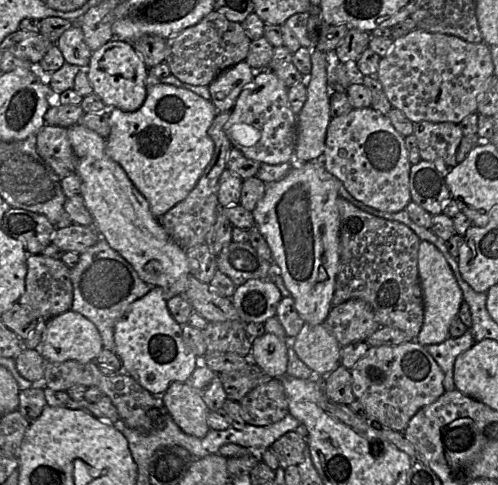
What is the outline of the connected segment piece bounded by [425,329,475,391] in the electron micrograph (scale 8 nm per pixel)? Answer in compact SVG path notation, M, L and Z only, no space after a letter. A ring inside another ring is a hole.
M468 329L458 338L449 337L442 343L425 346L444 373L443 384L445 391L456 389L454 383L454 364L456 358L462 352L470 349L474 344L475 340Z

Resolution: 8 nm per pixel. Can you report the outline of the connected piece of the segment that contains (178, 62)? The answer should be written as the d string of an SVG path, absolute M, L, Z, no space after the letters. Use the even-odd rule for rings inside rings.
M213 10L196 25L167 39L165 62L171 74L180 81L194 86L209 86L223 71L246 60L251 42L241 23L230 21L223 14Z

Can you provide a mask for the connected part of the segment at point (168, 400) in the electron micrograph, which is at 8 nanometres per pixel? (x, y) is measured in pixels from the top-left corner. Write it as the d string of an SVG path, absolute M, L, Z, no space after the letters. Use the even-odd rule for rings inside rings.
M173 382L162 395L163 403L180 429L191 436L203 438L209 432L206 406L202 391L187 382Z

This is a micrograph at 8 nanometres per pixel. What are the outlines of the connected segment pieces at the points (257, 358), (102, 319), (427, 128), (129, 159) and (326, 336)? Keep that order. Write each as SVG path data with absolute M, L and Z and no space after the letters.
M265 333L253 340L251 361L257 364L272 378L282 379L286 375L288 364L288 346L286 339Z
M100 233L98 242L79 255L70 276L73 285L71 310L89 319L100 333L103 348L115 353L115 324L131 303L151 290L151 283L144 282L132 265L114 251Z
M417 122L413 125L413 135L417 139L421 159L432 162L442 173L458 164L455 155L463 137L458 124Z
M166 84L147 86L145 102L134 112L110 109L111 132L106 139L106 153L124 169L148 201L152 215L159 219L187 197L211 161L215 144L209 135L209 128L219 111L211 100L190 90Z
M305 323L292 339L297 356L319 375L330 375L340 366L342 347L324 324Z

